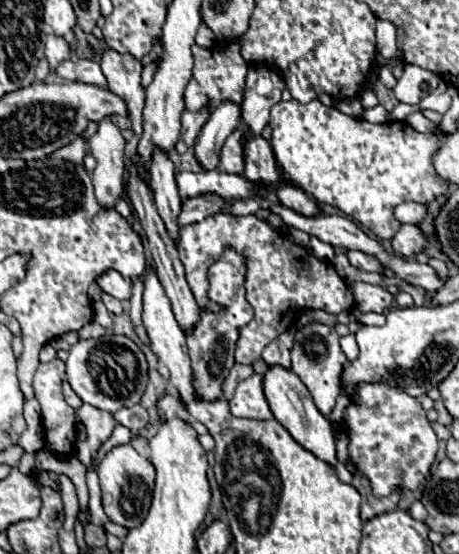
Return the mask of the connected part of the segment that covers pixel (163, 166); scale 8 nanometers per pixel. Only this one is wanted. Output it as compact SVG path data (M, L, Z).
M157 151L151 165L151 187L157 203L157 213L169 231L173 243L179 243L179 227L177 227L177 211L181 211L181 199L175 185L175 167L167 153Z

